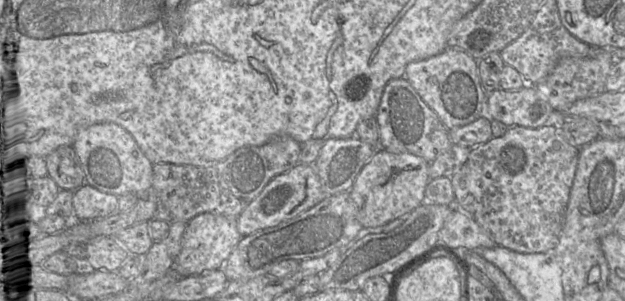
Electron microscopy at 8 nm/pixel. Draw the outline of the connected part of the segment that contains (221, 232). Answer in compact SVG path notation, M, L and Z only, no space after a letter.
M210 212L201 213L187 223L182 237L182 248L174 261L172 271L183 278L222 269L242 237L237 229L237 218Z

